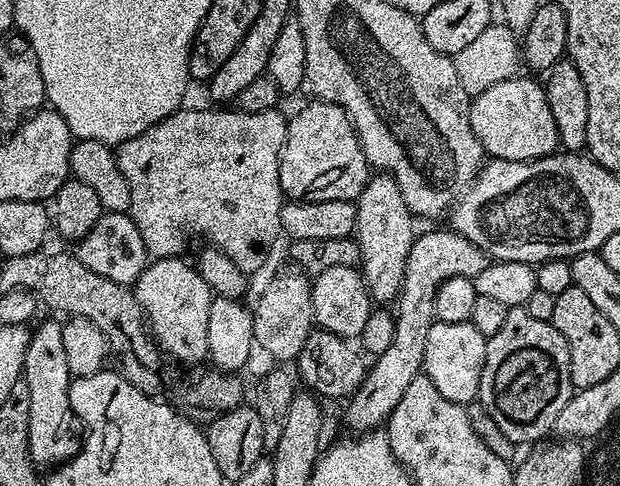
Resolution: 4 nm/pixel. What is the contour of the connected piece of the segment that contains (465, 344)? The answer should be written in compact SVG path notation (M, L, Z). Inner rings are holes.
M437 320L426 334L426 354L424 355L423 375L434 382L434 387L450 402L465 406L479 397L482 382L482 366L486 362L488 341L471 322L442 322Z

